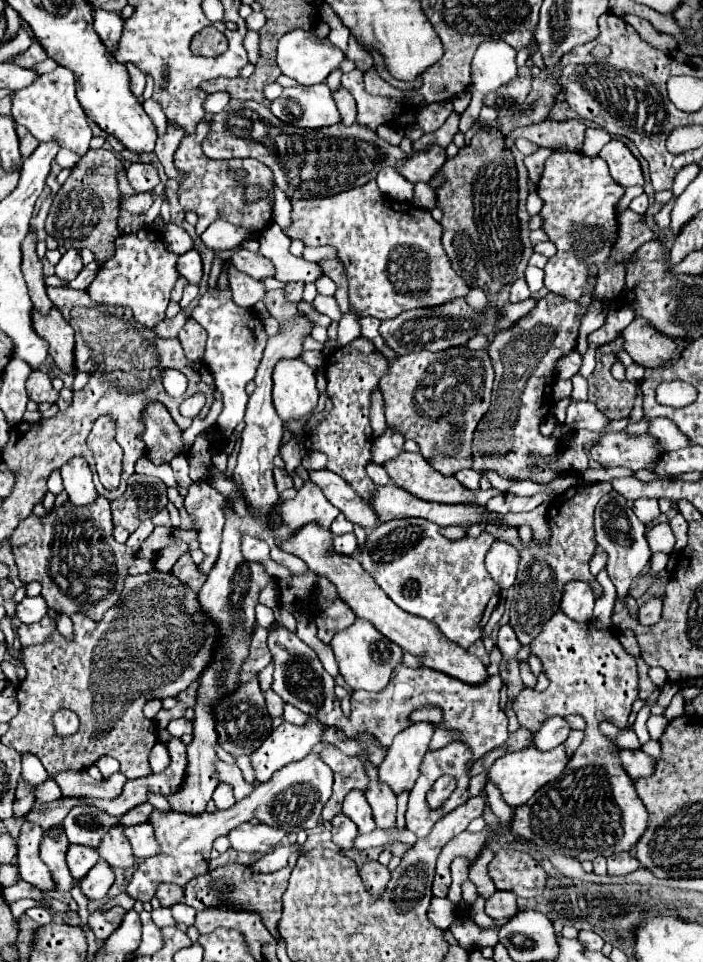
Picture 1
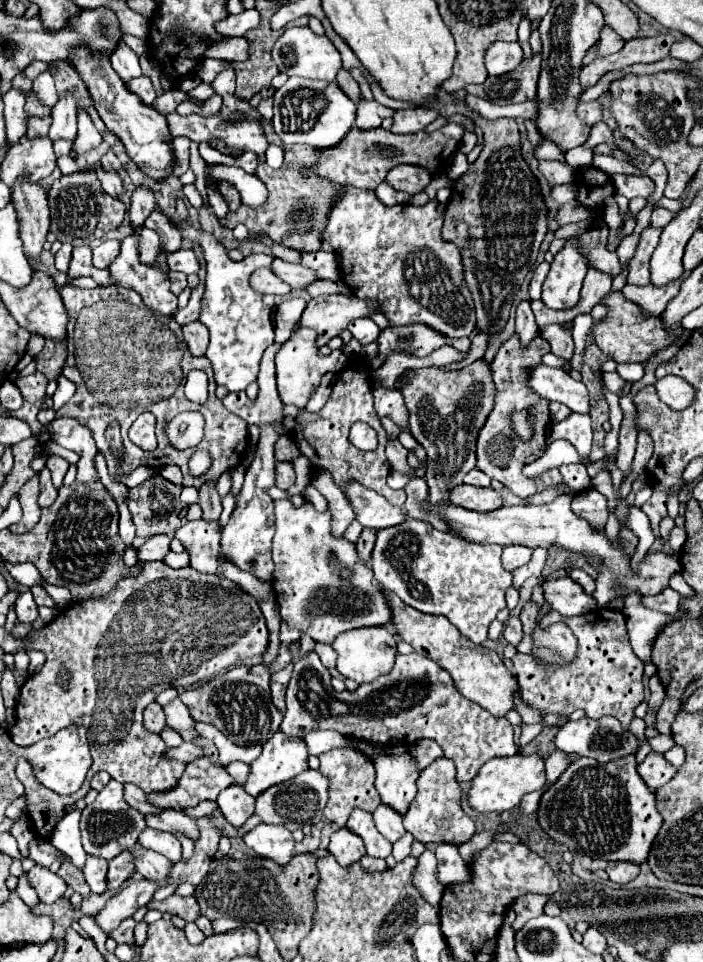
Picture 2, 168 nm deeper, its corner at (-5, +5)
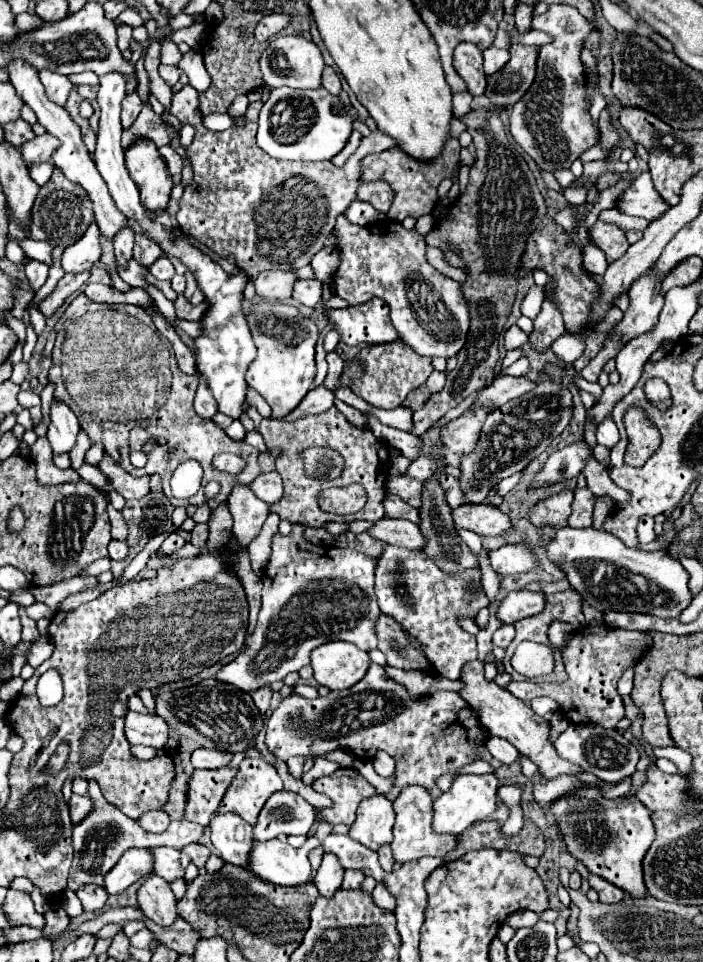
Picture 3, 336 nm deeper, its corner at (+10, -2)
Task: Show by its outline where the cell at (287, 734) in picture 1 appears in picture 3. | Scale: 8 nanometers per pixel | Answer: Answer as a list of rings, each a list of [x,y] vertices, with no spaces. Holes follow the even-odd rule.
[[[244,759],[232,787],[228,787],[218,807],[218,813],[236,813],[246,823],[256,825],[258,813],[268,797],[282,789],[282,779],[272,765],[262,759]]]

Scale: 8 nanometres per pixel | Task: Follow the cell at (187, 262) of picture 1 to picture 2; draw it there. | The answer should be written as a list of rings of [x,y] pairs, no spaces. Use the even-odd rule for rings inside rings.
[[[181,248],[173,254],[169,254],[169,268],[171,270],[177,270],[177,272],[183,272],[183,274],[197,274],[199,272],[199,260],[197,260],[197,254],[195,250],[191,248]]]

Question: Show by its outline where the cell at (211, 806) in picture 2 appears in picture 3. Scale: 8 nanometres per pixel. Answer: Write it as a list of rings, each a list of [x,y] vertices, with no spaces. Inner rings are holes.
[[[160,809],[160,811],[148,811],[144,813],[140,819],[138,819],[138,825],[148,831],[148,833],[164,833],[170,825],[166,813]]]

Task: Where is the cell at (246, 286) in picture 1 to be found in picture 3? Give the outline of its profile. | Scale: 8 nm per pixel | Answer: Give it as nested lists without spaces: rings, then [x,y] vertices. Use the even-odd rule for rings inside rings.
[[[262,271],[254,279],[254,287],[256,295],[266,301],[288,303],[292,299],[292,289],[296,281],[298,275],[292,271]]]

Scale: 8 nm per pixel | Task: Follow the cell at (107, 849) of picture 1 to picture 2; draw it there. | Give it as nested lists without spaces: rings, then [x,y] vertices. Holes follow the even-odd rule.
[[[139,844],[127,848],[127,852],[133,856],[133,864],[135,864],[135,870],[139,874],[143,874],[143,878],[149,878],[149,880],[165,880],[167,876],[167,868],[171,868],[171,862],[153,852],[153,850],[147,850]]]

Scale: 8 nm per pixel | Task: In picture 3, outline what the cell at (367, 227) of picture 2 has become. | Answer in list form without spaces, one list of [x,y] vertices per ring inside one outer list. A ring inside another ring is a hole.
[[[344,215],[336,219],[334,235],[338,237],[340,249],[340,267],[334,275],[338,297],[350,305],[360,305],[374,297],[384,299],[402,341],[418,355],[444,359],[458,355],[470,329],[468,301],[464,299],[460,283],[444,277],[426,261],[426,241],[422,235],[390,219],[360,227],[344,219]]]

